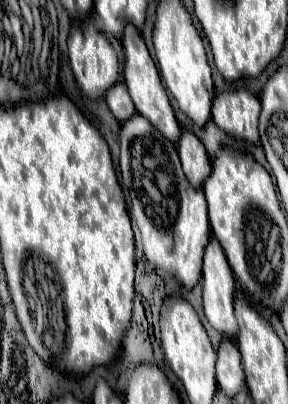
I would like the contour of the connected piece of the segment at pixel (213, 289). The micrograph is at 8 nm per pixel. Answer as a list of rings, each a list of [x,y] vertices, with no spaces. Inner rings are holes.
[[[212,237],[204,251],[204,267],[202,267],[202,303],[204,315],[208,323],[234,339],[238,333],[236,317],[234,317],[234,293],[236,281],[226,261],[226,255],[220,243]]]

